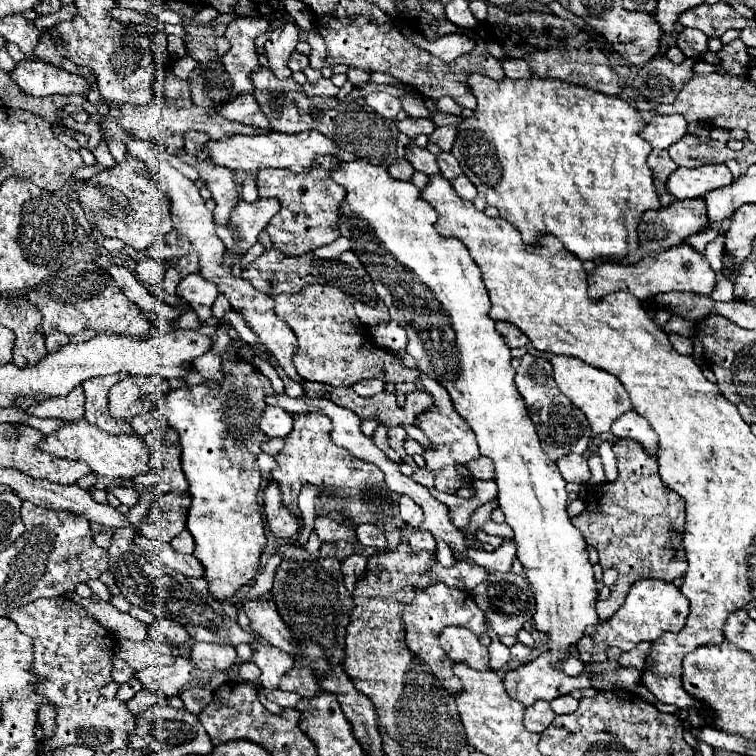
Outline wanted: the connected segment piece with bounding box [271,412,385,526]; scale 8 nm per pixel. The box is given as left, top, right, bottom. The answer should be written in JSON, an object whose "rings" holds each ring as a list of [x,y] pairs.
{"rings":[[[323,412],[295,414],[293,418],[293,430],[285,438],[283,450],[275,456],[277,468],[271,472],[271,478],[281,484],[281,490],[301,490],[305,484],[321,488],[317,504],[321,508],[343,512],[353,526],[377,524],[381,520],[381,512],[371,498],[371,492],[373,488],[379,488],[381,492],[385,490],[383,472],[377,466],[353,458],[345,448],[335,446],[331,442],[331,420]]]}

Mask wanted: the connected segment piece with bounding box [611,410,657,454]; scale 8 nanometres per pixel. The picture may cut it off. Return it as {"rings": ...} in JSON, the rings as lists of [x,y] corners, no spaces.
{"rings":[[[629,410],[627,414],[621,414],[613,422],[611,432],[615,436],[619,436],[619,438],[633,438],[633,440],[637,440],[651,454],[657,452],[657,434],[651,430],[649,422],[645,418],[641,418],[635,410]]]}

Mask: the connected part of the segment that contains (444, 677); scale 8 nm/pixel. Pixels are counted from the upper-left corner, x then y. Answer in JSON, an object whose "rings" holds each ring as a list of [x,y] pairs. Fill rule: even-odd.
{"rings":[[[443,582],[431,584],[427,590],[415,592],[413,602],[403,608],[403,624],[405,624],[407,648],[417,656],[418,660],[431,666],[431,672],[443,682],[443,686],[453,696],[457,692],[461,692],[463,686],[461,686],[460,680],[452,669],[454,662],[442,648],[439,648],[437,638],[439,638],[441,630],[447,628],[447,626],[463,626],[463,628],[469,628],[469,630],[473,628],[475,634],[481,634],[479,626],[483,626],[483,632],[485,632],[483,612],[475,606],[475,600],[471,598],[471,594],[465,592],[465,590],[459,590],[459,588],[451,588],[451,586],[443,584]],[[475,622],[481,622],[481,624],[475,624]]]}

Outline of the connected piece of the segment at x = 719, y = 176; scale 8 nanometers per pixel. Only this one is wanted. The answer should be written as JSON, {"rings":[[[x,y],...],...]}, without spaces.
{"rings":[[[725,164],[699,166],[691,170],[678,167],[675,172],[671,172],[667,180],[667,190],[677,200],[687,200],[687,198],[705,196],[707,192],[727,186],[731,182],[733,182],[733,174]]]}

